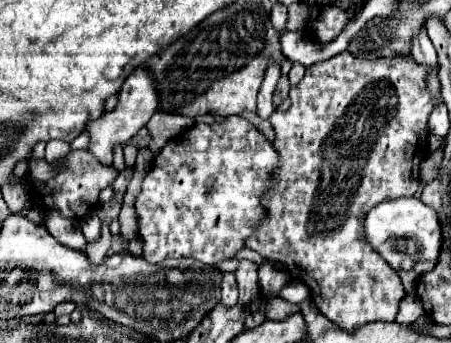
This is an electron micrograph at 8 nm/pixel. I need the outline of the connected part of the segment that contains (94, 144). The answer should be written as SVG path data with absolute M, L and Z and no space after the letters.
M145 67L135 69L129 79L125 79L125 85L119 91L119 103L113 111L103 113L99 119L89 121L85 131L89 133L89 153L93 153L93 157L102 165L112 165L113 149L117 145L127 145L133 135L137 135L137 131L147 125L147 121L151 119L151 115L157 109L157 95L153 89L153 81L149 81L149 73L145 73Z

